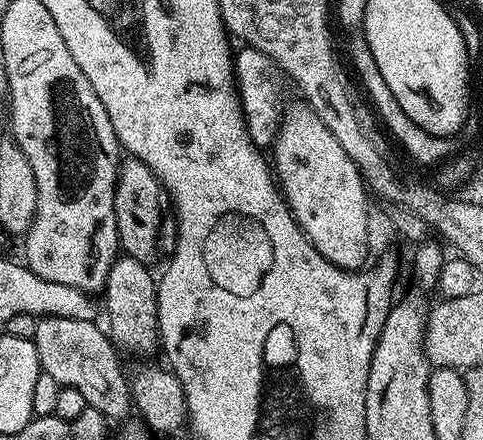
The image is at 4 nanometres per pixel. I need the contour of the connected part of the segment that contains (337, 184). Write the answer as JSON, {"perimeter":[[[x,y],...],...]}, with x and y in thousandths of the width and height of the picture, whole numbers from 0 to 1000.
{"perimeter":[[[621,236],[623,241],[607,241],[588,252],[586,266],[582,270],[582,286],[573,293],[573,314],[565,320],[561,334],[561,348],[565,348],[565,359],[561,350],[561,377],[569,389],[571,411],[578,416],[578,430],[590,452],[598,464],[598,480],[611,491],[611,500],[623,514],[623,525],[640,539],[644,555],[665,580],[681,593],[685,600],[694,600],[702,609],[712,614],[729,614],[733,618],[749,611],[758,602],[756,584],[764,577],[764,450],[766,443],[760,439],[760,425],[754,407],[739,377],[729,368],[725,355],[718,355],[712,345],[708,330],[694,318],[694,309],[687,307],[683,298],[677,295],[677,284],[669,282],[660,273],[660,264],[654,261],[646,243],[638,236]]]}

